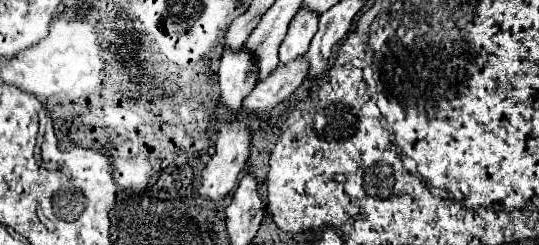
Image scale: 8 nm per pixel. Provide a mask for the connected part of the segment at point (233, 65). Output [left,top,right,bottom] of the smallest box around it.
[217,48,257,110]

